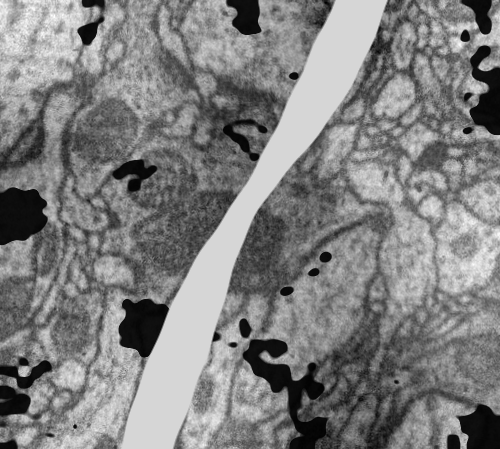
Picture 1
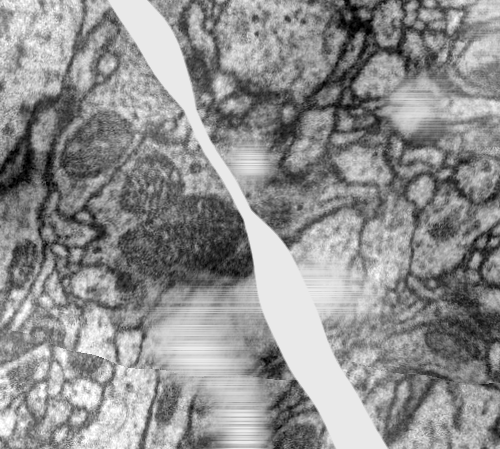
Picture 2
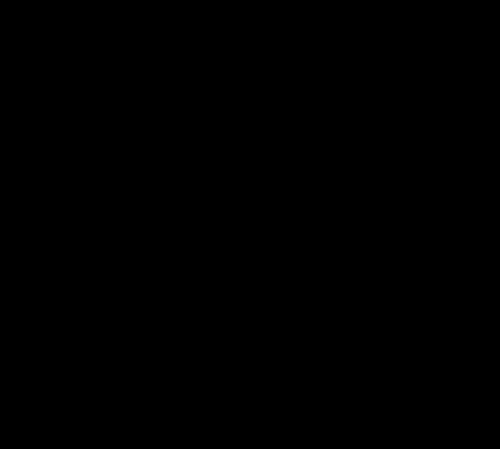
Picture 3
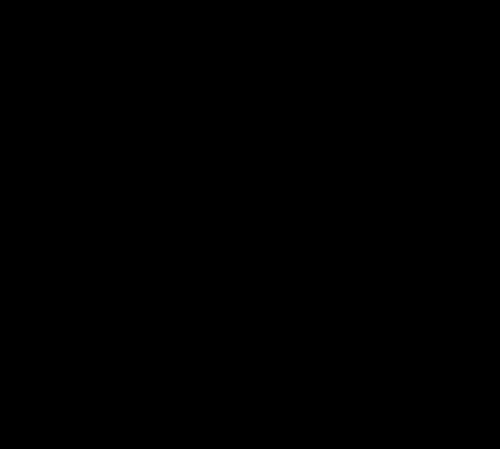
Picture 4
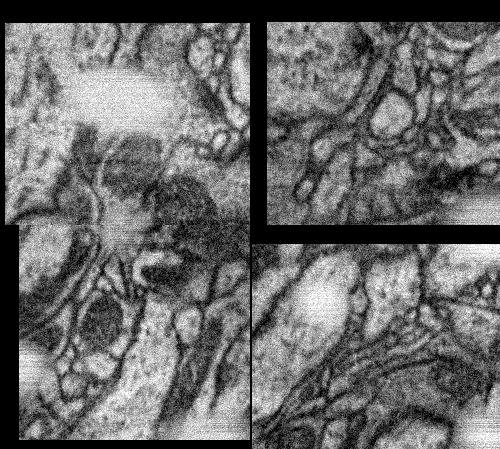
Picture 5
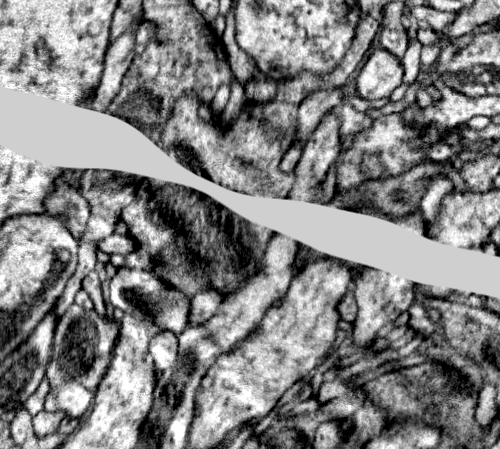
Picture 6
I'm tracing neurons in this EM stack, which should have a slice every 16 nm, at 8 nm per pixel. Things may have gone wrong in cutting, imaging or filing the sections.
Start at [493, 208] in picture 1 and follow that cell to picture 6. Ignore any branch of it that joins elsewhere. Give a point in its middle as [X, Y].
[480, 175]

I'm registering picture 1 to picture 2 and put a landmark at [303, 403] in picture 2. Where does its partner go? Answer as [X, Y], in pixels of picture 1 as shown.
[323, 400]

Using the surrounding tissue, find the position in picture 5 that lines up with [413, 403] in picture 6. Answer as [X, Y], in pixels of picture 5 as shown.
[422, 400]

